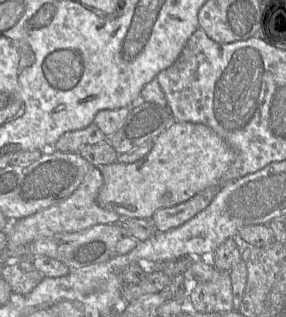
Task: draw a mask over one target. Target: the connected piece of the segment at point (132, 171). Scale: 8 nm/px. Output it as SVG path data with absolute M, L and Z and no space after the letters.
M173 122L154 140L150 152L142 159L123 164L117 161L98 166L103 176L103 186L97 204L121 218L151 218L159 209L173 207L192 198L197 193L220 182L234 160L232 148L209 127L189 122Z

